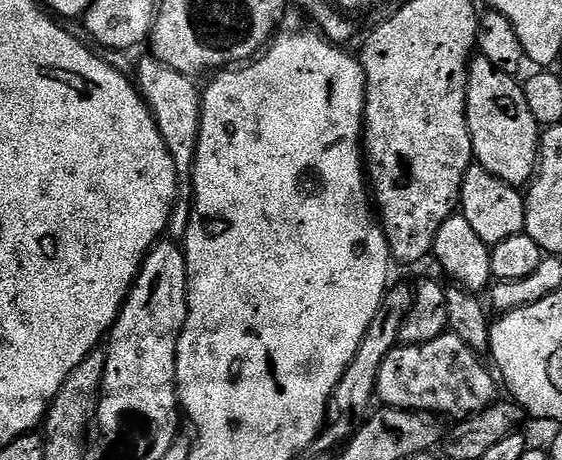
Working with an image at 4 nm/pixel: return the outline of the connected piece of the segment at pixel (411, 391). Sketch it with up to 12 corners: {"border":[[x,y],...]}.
{"border":[[453,333],[396,346],[378,370],[390,409],[468,419],[499,398]]}

